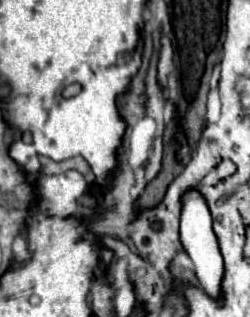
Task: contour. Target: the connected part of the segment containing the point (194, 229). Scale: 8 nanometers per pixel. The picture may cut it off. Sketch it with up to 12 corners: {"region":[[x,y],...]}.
{"region":[[188,188],[180,242],[200,288],[220,298],[224,260],[206,198]]}

